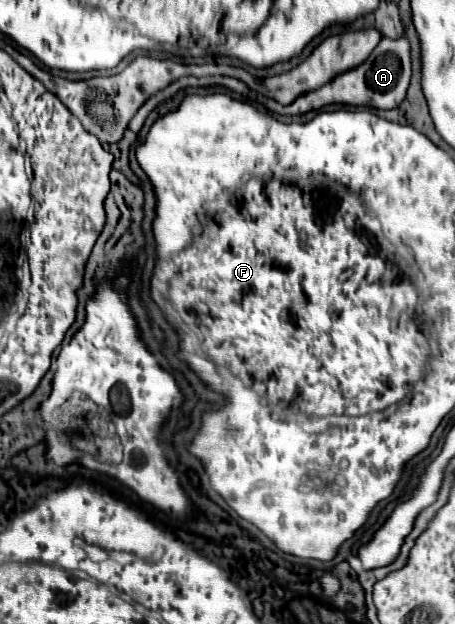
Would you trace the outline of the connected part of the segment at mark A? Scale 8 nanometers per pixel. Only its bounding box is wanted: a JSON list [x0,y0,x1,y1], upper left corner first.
[285,37,411,115]

